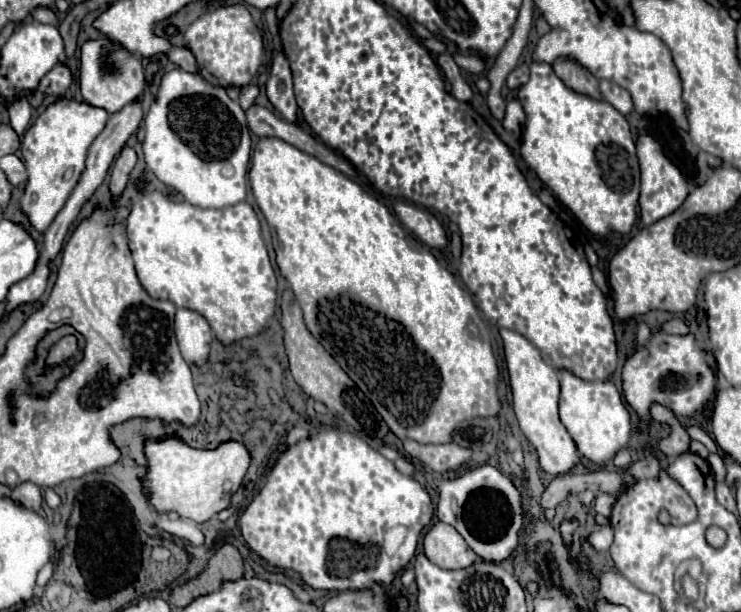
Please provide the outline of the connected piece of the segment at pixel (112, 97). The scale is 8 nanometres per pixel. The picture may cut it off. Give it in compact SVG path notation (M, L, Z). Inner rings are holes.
M109 38L87 40L81 46L79 88L81 88L85 102L105 108L109 114L113 114L143 94L145 72L143 72L141 58L129 52L127 48L121 48L121 44L117 44L115 40L109 40Z

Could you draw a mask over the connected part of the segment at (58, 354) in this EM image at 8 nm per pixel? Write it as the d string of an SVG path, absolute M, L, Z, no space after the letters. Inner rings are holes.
M65 336L61 342L57 342L51 352L49 352L49 358L47 358L47 364L61 364L63 360L71 358L73 352L77 350L77 340L75 336Z

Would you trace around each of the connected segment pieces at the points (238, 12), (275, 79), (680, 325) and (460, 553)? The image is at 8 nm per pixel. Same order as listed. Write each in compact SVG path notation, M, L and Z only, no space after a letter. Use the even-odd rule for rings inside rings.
M243 4L221 6L203 14L185 30L185 46L197 60L199 74L213 86L243 88L251 82L263 62L263 38Z
M278 53L271 62L269 80L267 80L267 96L269 96L271 104L275 106L275 110L279 110L285 120L295 122L297 104L295 104L295 96L293 96L289 62L283 53Z
M673 318L673 320L667 320L665 324L661 324L661 330L669 332L669 334L687 334L687 332L689 332L687 324L685 324L681 318Z
M435 522L423 538L425 556L445 570L467 568L475 562L477 554L465 544L463 536L445 522Z

